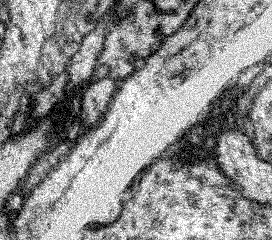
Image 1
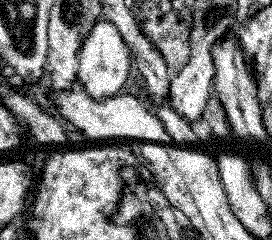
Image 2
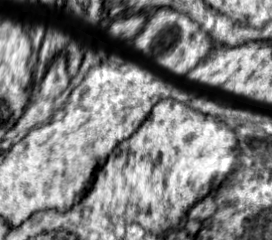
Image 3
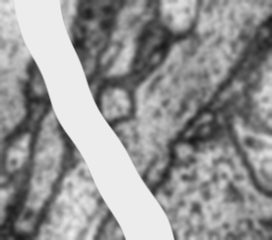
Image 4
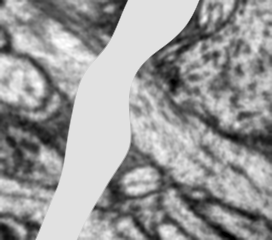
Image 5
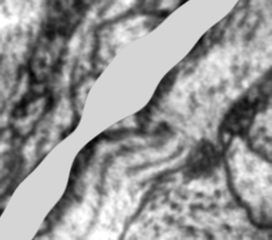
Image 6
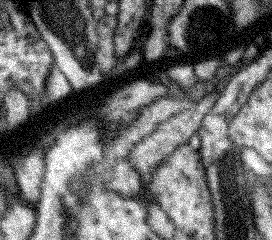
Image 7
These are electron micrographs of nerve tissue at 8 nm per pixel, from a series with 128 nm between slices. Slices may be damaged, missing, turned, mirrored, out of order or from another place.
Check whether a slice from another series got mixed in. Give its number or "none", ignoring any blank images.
3

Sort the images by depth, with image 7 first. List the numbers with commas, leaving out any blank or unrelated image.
7, 2, 5, 4, 6, 1

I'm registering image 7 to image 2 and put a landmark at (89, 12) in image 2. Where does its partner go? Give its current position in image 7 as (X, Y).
(186, 21)

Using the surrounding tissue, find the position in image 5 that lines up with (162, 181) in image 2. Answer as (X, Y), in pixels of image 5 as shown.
(234, 147)

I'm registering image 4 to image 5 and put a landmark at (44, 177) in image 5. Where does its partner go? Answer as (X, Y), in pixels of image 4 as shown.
(78, 42)

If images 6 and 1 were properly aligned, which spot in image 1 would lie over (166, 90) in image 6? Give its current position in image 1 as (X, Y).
(141, 63)

